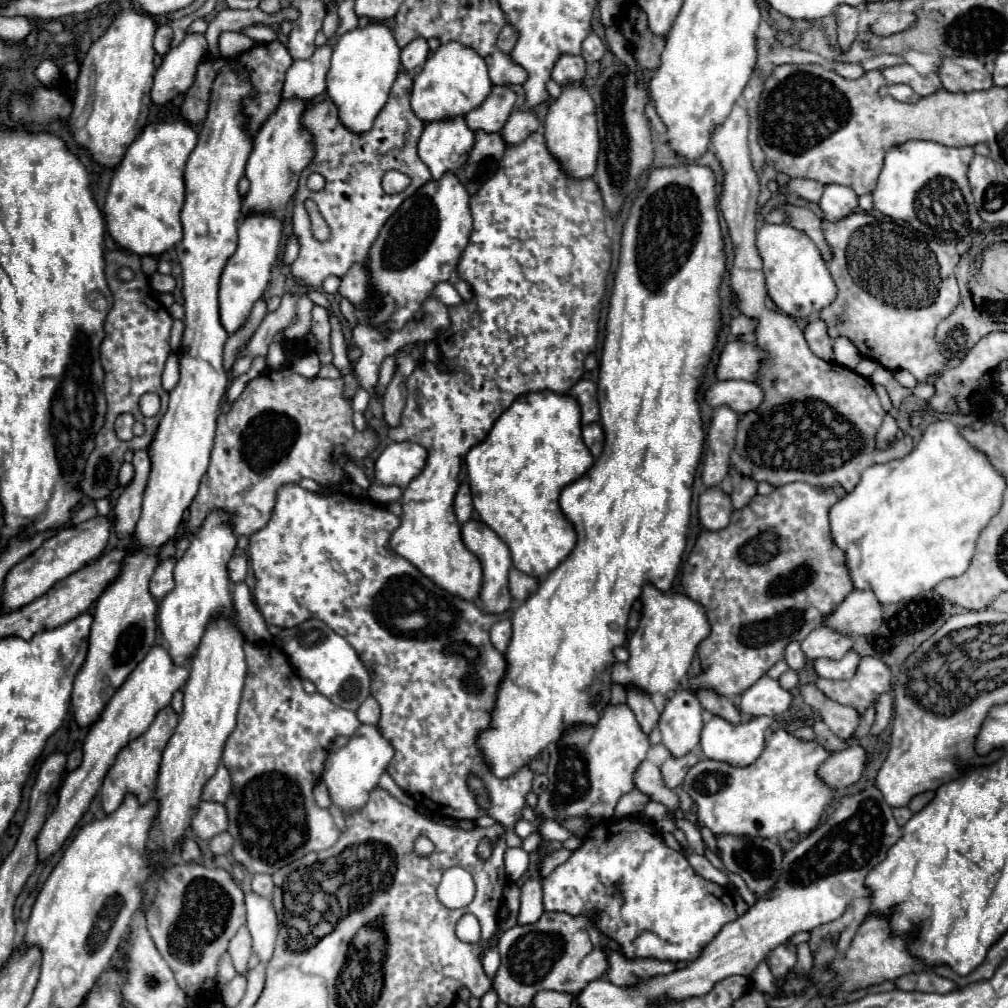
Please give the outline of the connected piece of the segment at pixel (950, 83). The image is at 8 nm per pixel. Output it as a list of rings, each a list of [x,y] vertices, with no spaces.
[[[968,56],[944,58],[940,66],[940,78],[944,90],[948,92],[988,90],[994,86],[992,74],[984,68],[984,64]]]

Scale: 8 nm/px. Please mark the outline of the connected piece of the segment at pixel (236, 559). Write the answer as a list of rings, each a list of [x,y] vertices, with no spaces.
[[[232,556],[228,562],[228,578],[230,582],[238,584],[246,578],[246,570],[248,570],[248,562],[242,556]]]

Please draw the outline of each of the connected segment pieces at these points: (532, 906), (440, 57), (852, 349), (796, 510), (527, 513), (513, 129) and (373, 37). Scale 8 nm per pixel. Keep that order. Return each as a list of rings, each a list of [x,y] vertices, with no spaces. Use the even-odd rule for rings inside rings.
[[[530,878],[526,886],[522,886],[522,896],[520,896],[520,912],[518,912],[518,924],[534,924],[540,916],[544,914],[542,906],[542,884],[540,878]]]
[[[446,42],[430,54],[426,64],[422,66],[422,72],[414,78],[410,102],[414,114],[424,122],[446,120],[450,116],[464,116],[480,106],[490,90],[492,82],[484,58],[460,42]]]
[[[834,340],[834,354],[836,354],[836,362],[850,370],[854,370],[862,358],[856,344],[850,340]]]
[[[794,482],[776,488],[768,496],[756,494],[750,504],[732,512],[726,528],[716,532],[704,530],[700,534],[684,564],[682,586],[692,600],[706,608],[712,632],[698,644],[702,674],[690,678],[690,690],[710,688],[722,696],[742,694],[776,662],[784,660],[784,650],[790,642],[802,642],[814,628],[820,628],[854,590],[846,554],[834,544],[830,534],[828,512],[838,500],[832,488]]]
[[[550,390],[518,396],[518,400],[514,400],[514,404],[496,420],[486,440],[470,448],[466,454],[474,508],[480,520],[494,530],[502,542],[506,542],[512,562],[520,572],[542,578],[554,570],[576,546],[576,530],[562,514],[558,498],[562,488],[584,476],[592,462],[594,458],[582,440],[580,406],[576,398],[568,392],[558,394]]]
[[[514,110],[506,122],[506,126],[502,128],[502,138],[506,140],[506,144],[520,144],[522,140],[526,140],[526,136],[530,136],[530,132],[540,130],[542,124],[538,120],[538,116],[534,114],[534,110]]]
[[[370,22],[364,28],[344,32],[334,46],[332,66],[328,70],[328,96],[338,106],[338,116],[342,124],[346,124],[346,128],[350,128],[352,132],[368,132],[372,128],[374,118],[384,108],[398,72],[400,72],[400,46],[396,44],[392,30],[384,22]]]

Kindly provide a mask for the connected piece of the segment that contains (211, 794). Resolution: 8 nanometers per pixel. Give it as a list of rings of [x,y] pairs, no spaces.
[[[220,764],[216,774],[206,782],[204,790],[202,790],[202,800],[212,800],[212,802],[226,802],[226,796],[230,794],[232,788],[232,780],[230,780],[230,772]]]

